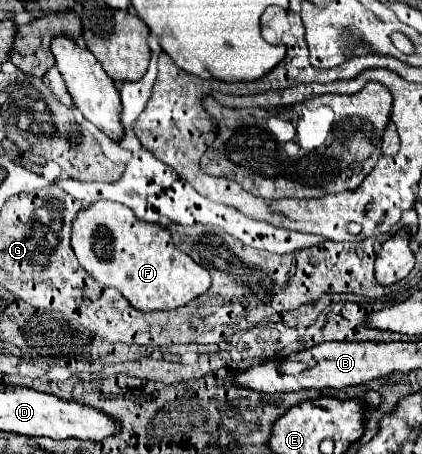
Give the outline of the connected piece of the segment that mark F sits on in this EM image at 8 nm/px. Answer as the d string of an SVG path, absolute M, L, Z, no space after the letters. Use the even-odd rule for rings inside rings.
M97 201L81 209L73 221L71 247L93 281L117 289L139 311L183 307L211 285L209 271L179 251L167 229L137 219L121 203Z

